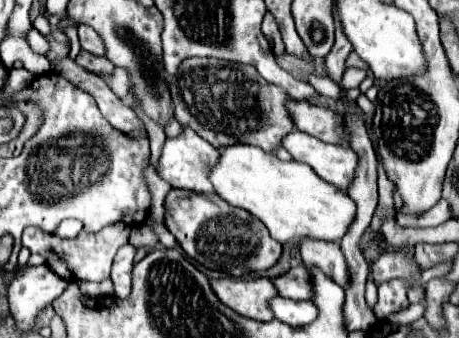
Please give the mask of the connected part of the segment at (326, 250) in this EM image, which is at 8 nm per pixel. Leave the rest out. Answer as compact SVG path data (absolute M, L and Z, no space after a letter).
M301 239L299 251L307 267L319 267L335 283L339 283L341 287L347 287L347 267L345 267L347 263L339 249L339 243L329 243L319 239Z

